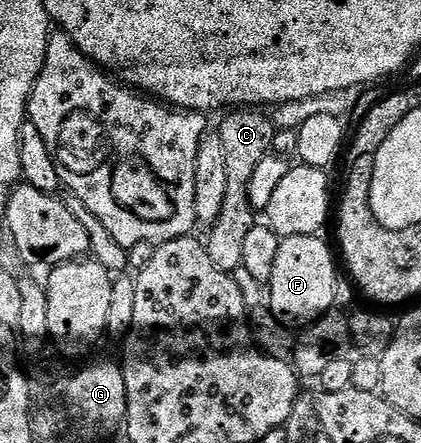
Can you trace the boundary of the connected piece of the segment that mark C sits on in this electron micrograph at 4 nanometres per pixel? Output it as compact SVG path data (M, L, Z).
M233 109L225 117L219 134L227 157L227 197L223 201L223 213L219 213L219 221L208 228L207 246L211 262L217 268L232 273L241 267L245 238L255 226L255 212L249 200L251 177L259 161L263 161L263 157L272 152L277 128L273 126L272 118L261 109Z

